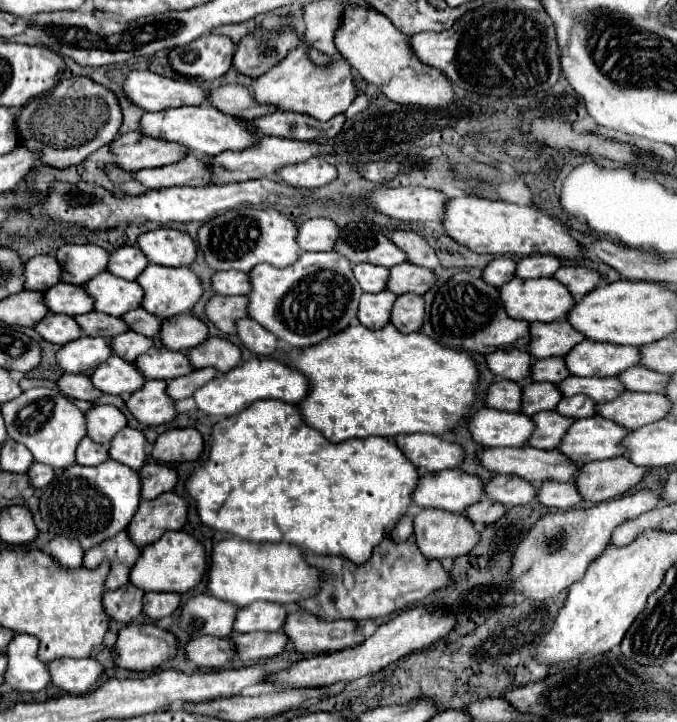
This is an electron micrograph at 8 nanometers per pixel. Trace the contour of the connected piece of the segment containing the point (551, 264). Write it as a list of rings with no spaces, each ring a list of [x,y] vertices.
[[[524,256],[516,262],[516,276],[518,278],[542,278],[552,276],[560,268],[560,260],[554,256]]]

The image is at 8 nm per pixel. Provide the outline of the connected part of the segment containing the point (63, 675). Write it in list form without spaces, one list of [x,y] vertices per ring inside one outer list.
[[[56,658],[48,662],[48,672],[56,688],[70,694],[84,694],[92,690],[94,682],[102,674],[102,666],[94,658]]]

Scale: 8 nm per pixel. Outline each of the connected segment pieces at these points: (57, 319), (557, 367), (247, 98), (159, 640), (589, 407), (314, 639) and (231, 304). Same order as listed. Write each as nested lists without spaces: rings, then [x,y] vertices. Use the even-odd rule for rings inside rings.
[[[46,314],[36,326],[34,330],[42,336],[42,340],[52,342],[52,344],[68,344],[76,338],[80,338],[80,326],[76,326],[74,318],[70,316],[56,316],[56,314]]]
[[[548,358],[548,360],[536,360],[530,370],[532,382],[552,382],[560,384],[564,378],[568,378],[570,372],[564,366],[564,358]]]
[[[226,84],[212,90],[212,106],[218,106],[226,114],[248,120],[256,120],[260,116],[268,116],[280,110],[276,106],[258,104],[256,98],[252,96],[252,90],[242,84]],[[218,104],[234,104],[234,106],[218,106]]]
[[[130,624],[118,632],[112,648],[116,666],[132,672],[158,668],[170,654],[176,652],[176,638],[154,624]]]
[[[582,394],[578,396],[572,396],[572,398],[562,398],[556,406],[556,412],[566,416],[566,418],[572,418],[572,420],[580,420],[580,418],[588,418],[588,416],[594,416],[594,402]]]
[[[296,610],[286,616],[284,634],[296,652],[336,652],[356,646],[364,640],[354,620],[322,622],[316,616]]]
[[[214,294],[206,306],[206,318],[222,332],[234,334],[234,322],[246,316],[246,296],[218,296]]]

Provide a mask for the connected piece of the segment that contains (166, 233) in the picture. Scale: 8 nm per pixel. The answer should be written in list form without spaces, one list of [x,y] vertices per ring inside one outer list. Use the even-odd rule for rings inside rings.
[[[158,228],[138,236],[138,248],[152,264],[160,266],[190,266],[196,258],[194,240],[172,228]]]

